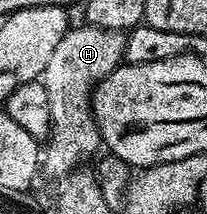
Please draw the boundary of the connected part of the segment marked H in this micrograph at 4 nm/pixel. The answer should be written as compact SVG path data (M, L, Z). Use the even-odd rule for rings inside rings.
M82 24L68 29L55 46L39 81L45 88L49 105L50 130L43 144L41 168L44 175L59 180L76 169L89 154L100 147L99 129L92 115L91 96L99 80L118 67L124 59L126 33Z

